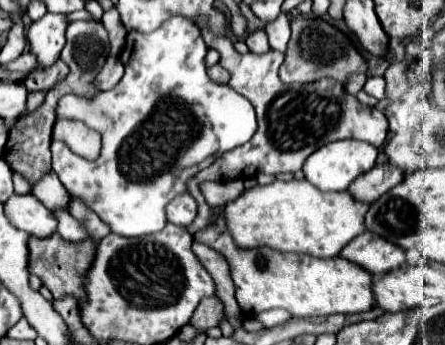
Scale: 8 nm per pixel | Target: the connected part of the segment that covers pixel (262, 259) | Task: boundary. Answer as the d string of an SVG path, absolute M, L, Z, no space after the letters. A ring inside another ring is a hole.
M221 210L219 218L193 234L193 238L201 244L211 246L221 252L229 266L231 278L235 282L235 298L245 314L259 314L271 308L283 308L291 312L291 316L327 316L327 314L343 314L343 312L367 312L375 308L373 294L373 276L361 266L337 256L337 258L315 258L307 254L281 254L273 248L241 248L233 242L225 212Z

